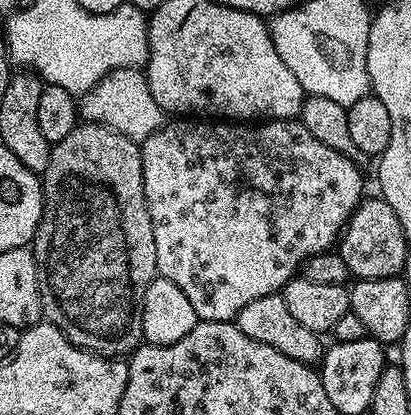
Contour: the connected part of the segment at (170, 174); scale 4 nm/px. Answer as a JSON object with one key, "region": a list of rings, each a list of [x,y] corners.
{"region":[[[174,119],[171,121],[174,121],[171,125],[170,122],[163,124],[162,128],[156,130],[152,135],[148,135],[148,139],[141,142],[140,145],[142,150],[142,170],[144,171],[144,199],[148,203],[148,215],[152,219],[152,239],[156,239],[157,276],[176,283],[176,287],[180,287],[180,291],[184,291],[184,296],[188,298],[188,303],[192,303],[192,307],[199,319],[204,321],[234,321],[238,313],[244,311],[244,307],[248,307],[248,303],[252,303],[252,299],[264,299],[264,295],[281,293],[290,281],[295,280],[296,274],[301,270],[302,264],[312,255],[320,255],[335,248],[342,230],[346,228],[346,222],[350,219],[350,214],[358,208],[360,202],[363,200],[362,173],[357,169],[359,166],[354,161],[344,155],[340,155],[338,151],[332,151],[332,147],[324,147],[324,143],[320,143],[320,139],[316,139],[316,135],[312,135],[312,131],[308,131],[308,127],[304,127],[301,120],[298,119],[288,121],[266,119],[261,123],[211,123],[206,119]]]}

